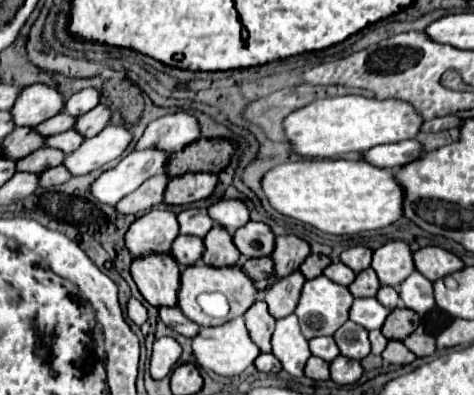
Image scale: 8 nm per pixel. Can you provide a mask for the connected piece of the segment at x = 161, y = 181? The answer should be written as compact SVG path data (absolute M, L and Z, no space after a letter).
M166 172L152 176L142 184L142 188L136 188L130 196L124 196L118 204L116 210L122 214L140 214L150 210L152 206L160 204L164 200L164 190L168 186L170 176Z

